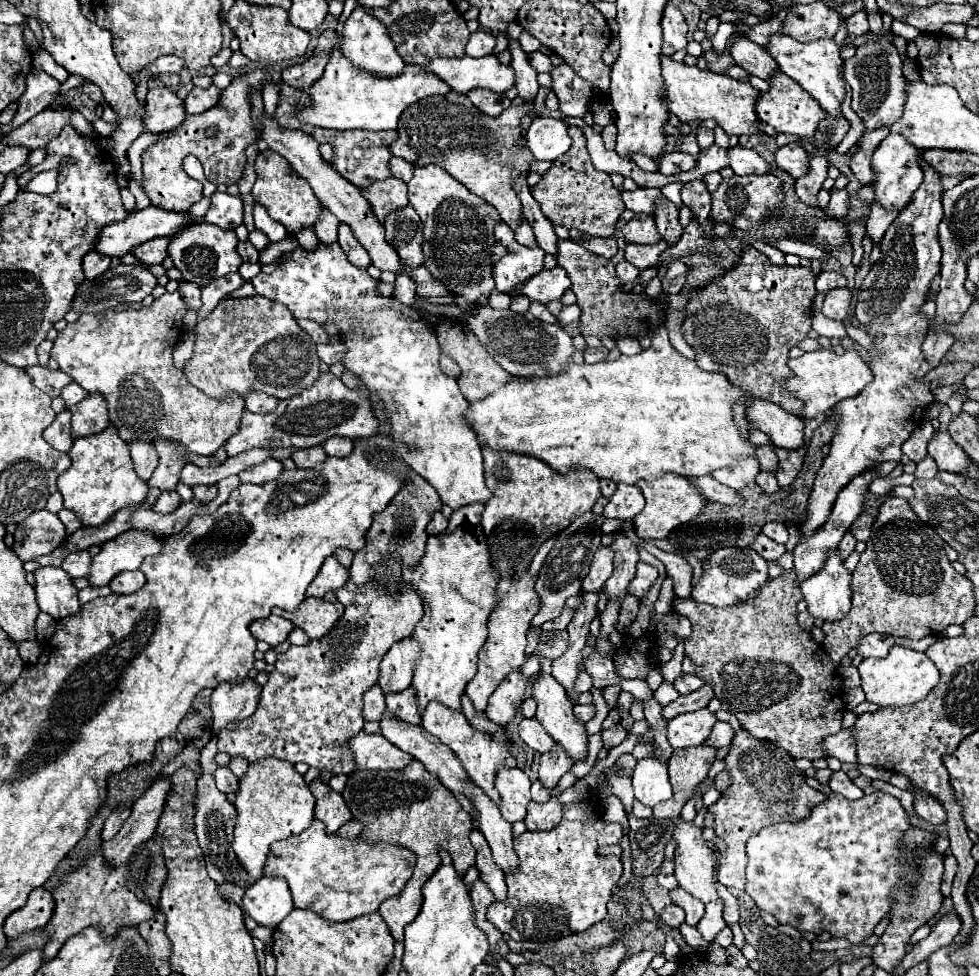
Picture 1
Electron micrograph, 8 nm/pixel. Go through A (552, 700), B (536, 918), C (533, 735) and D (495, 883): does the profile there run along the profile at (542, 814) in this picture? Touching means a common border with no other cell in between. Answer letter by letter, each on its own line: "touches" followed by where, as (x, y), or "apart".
A: apart
B: touches (553, 827)
C: apart
D: apart

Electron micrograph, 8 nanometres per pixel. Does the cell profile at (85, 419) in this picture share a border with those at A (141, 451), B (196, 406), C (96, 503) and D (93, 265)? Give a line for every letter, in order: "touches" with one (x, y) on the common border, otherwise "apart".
A: apart
B: touches (106, 403)
C: touches (92, 434)
D: apart

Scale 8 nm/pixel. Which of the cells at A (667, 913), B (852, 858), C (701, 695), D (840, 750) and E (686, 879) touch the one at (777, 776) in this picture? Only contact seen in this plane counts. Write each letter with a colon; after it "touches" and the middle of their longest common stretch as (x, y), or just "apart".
A: apart
B: touches (787, 821)
C: apart
D: apart
E: touches (715, 867)

